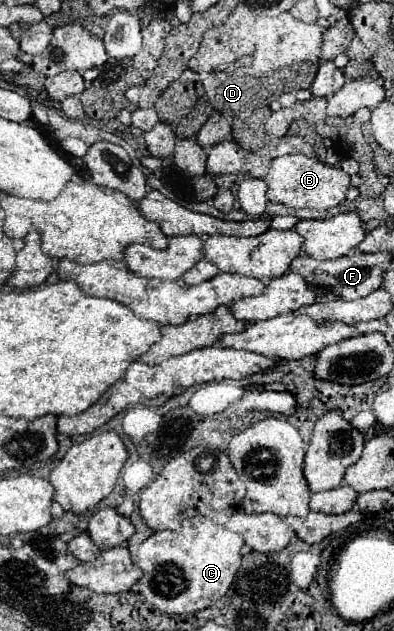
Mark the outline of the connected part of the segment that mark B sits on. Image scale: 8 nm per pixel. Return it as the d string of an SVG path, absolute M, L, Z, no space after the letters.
M287 154L275 158L271 162L269 174L265 176L265 182L269 186L267 190L269 202L281 202L291 208L315 208L315 210L327 210L339 204L341 200L345 200L347 190L351 186L349 174L343 172L339 166L329 166L305 154Z

